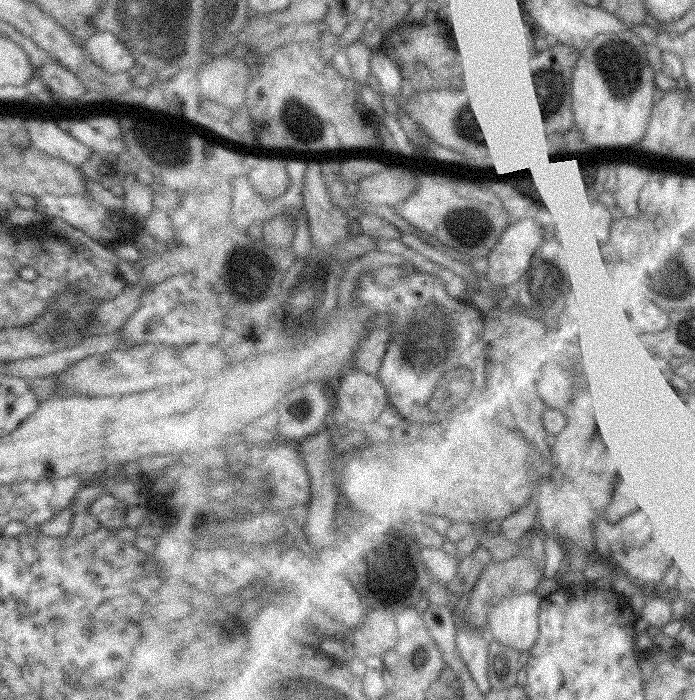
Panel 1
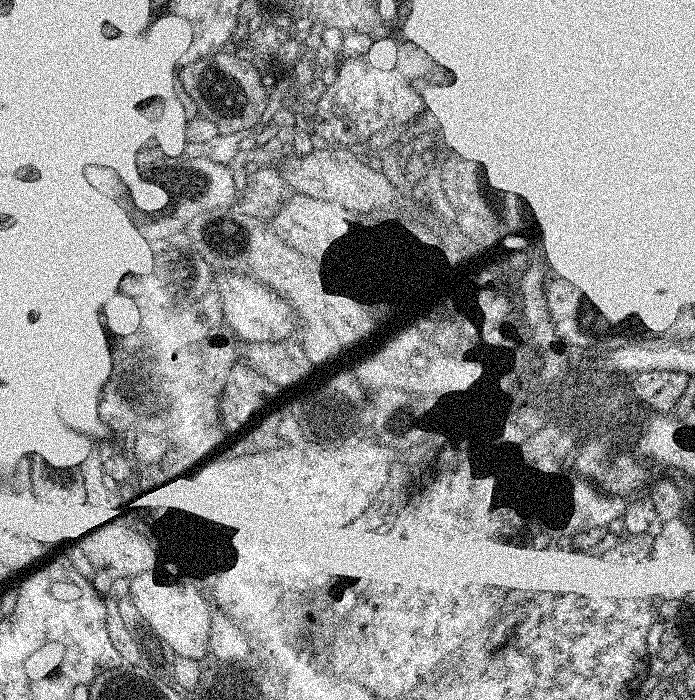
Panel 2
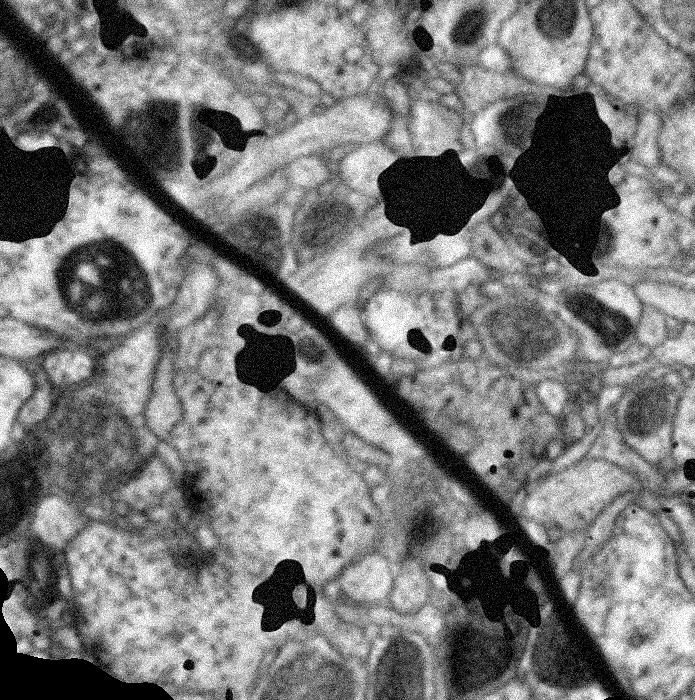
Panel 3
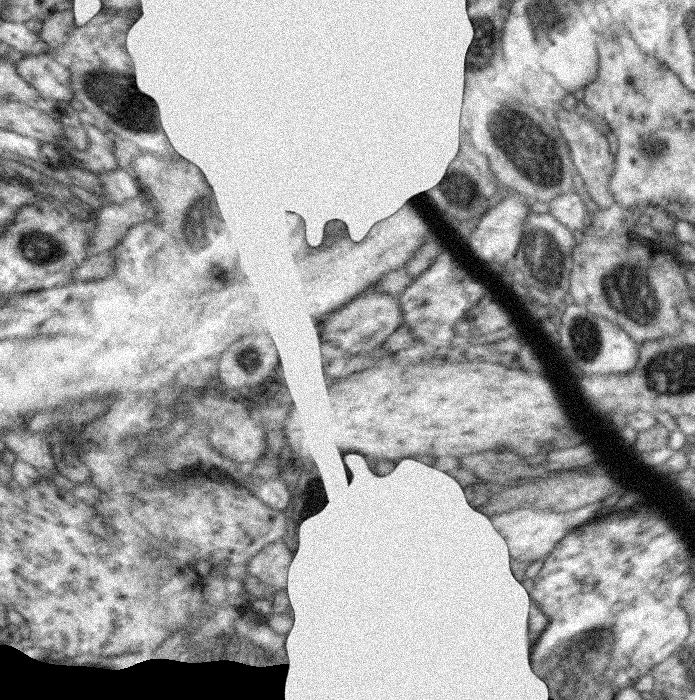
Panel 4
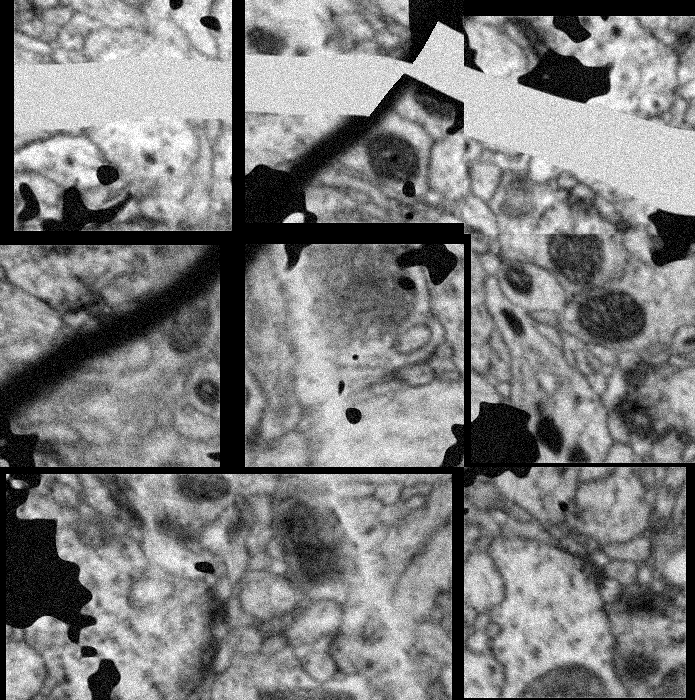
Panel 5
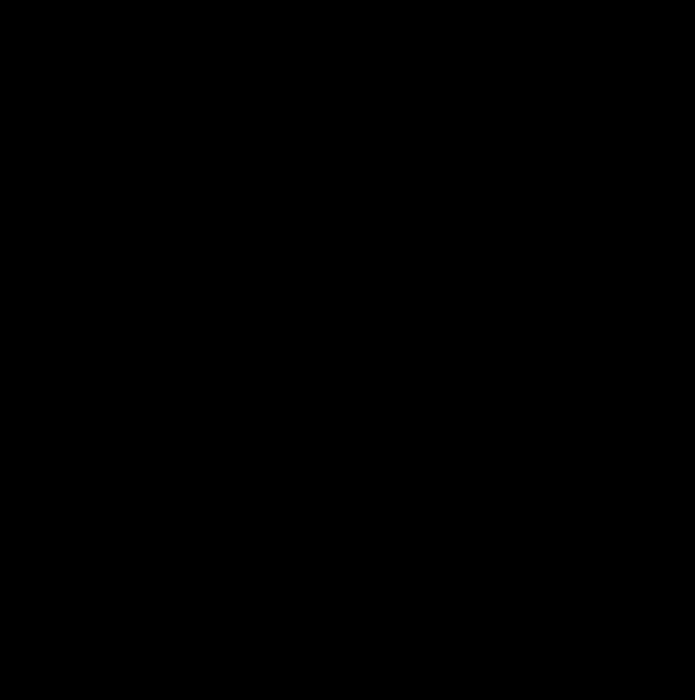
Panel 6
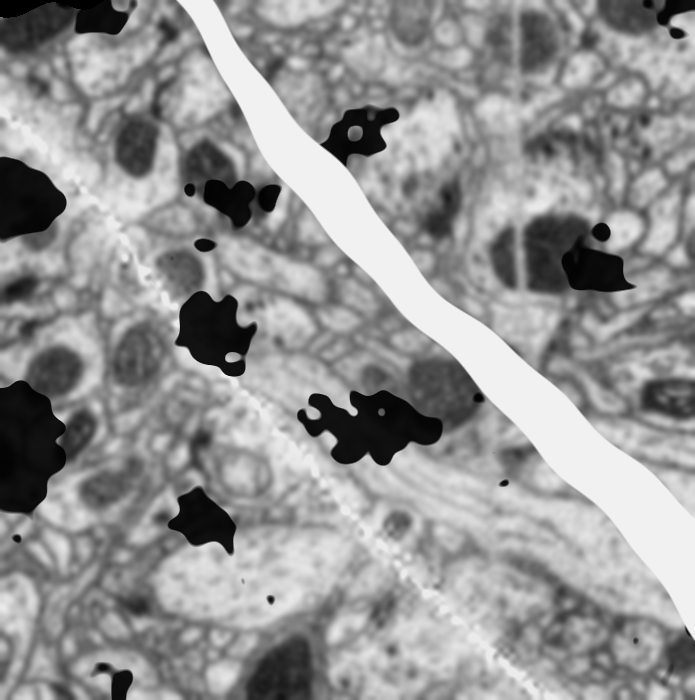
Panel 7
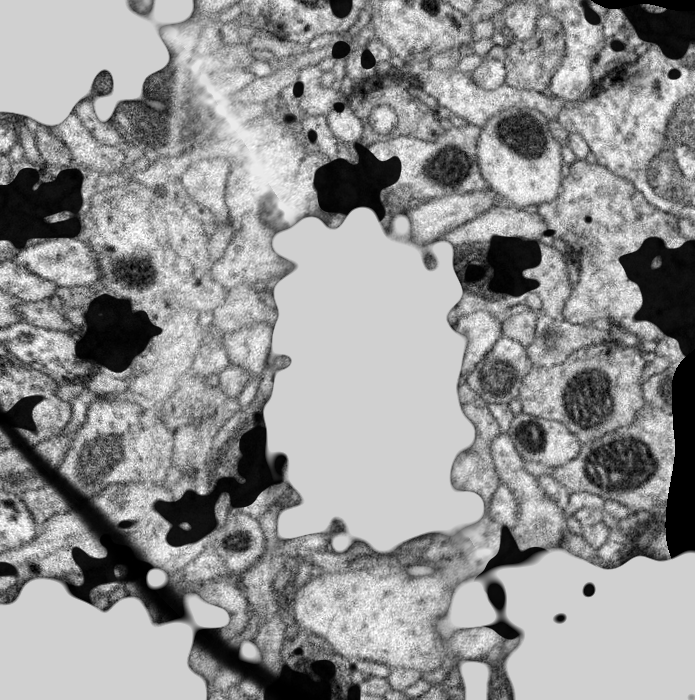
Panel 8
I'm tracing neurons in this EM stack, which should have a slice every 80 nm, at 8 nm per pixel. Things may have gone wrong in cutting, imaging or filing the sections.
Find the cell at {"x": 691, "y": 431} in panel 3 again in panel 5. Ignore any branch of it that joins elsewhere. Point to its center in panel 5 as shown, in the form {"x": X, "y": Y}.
{"x": 610, "y": 513}

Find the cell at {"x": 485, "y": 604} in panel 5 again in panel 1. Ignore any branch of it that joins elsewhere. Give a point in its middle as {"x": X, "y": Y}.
{"x": 517, "y": 623}

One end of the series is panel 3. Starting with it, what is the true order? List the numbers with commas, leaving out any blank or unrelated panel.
3, 2, 7, 4, 1, 8, 5

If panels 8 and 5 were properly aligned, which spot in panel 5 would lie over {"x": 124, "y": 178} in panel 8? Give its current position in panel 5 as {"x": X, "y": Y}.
{"x": 111, "y": 14}

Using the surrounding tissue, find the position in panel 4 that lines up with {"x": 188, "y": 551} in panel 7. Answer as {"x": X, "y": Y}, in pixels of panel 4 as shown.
{"x": 509, "y": 383}

